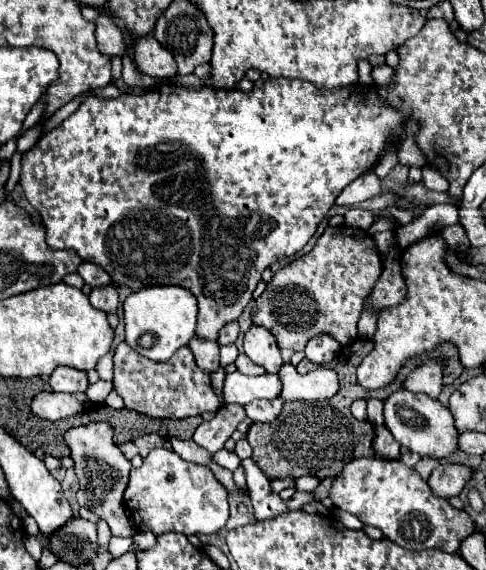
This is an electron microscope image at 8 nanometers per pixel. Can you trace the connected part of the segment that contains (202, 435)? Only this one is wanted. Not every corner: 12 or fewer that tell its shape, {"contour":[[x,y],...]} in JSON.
{"contour":[[224,404],[210,422],[196,428],[194,440],[218,452],[244,418],[244,408]]}

